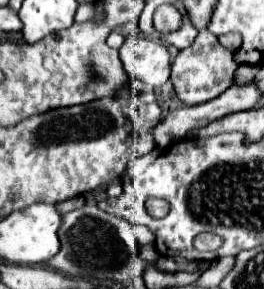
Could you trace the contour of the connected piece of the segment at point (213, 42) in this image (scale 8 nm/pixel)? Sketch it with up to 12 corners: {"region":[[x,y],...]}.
{"region":[[208,29],[180,51],[170,81],[186,105],[232,85],[238,65]]}

